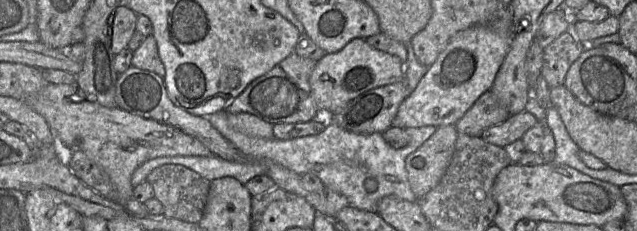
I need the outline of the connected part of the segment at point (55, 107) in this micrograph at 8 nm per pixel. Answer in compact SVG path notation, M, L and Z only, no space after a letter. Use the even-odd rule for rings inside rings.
M48 84L34 97L23 102L45 118L52 131L73 150L82 150L108 174L121 207L133 197L131 178L135 170L148 160L172 156L210 156L211 152L196 138L176 127L125 111L118 106L108 108L86 99L74 84Z

